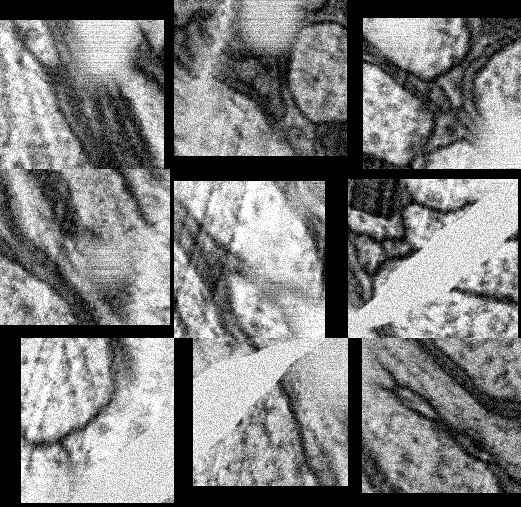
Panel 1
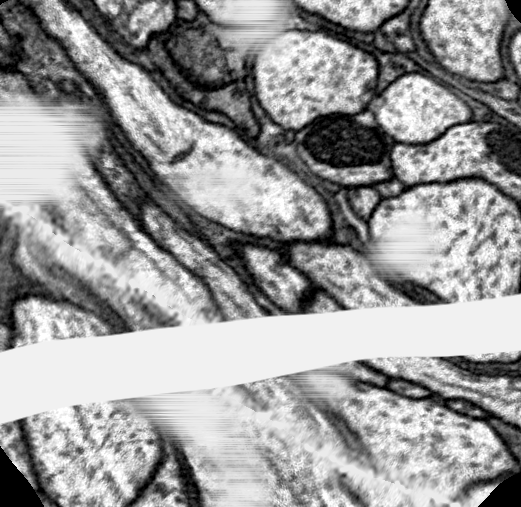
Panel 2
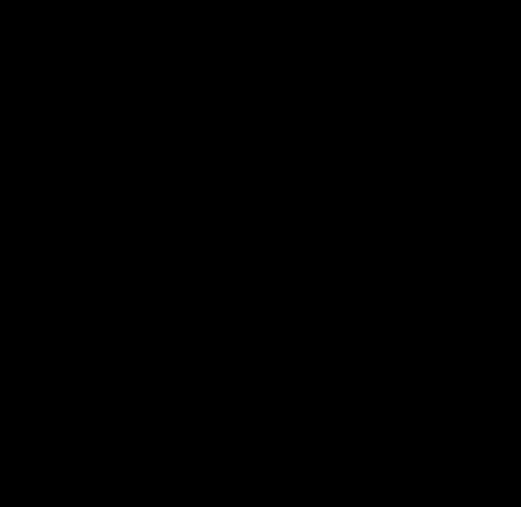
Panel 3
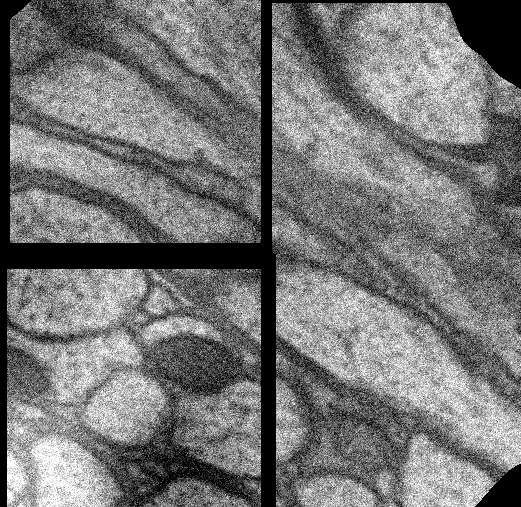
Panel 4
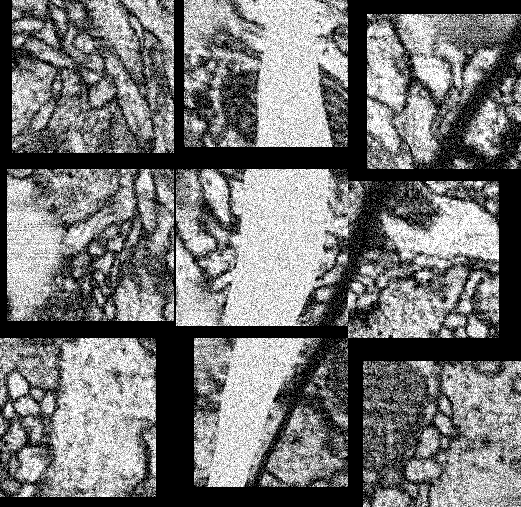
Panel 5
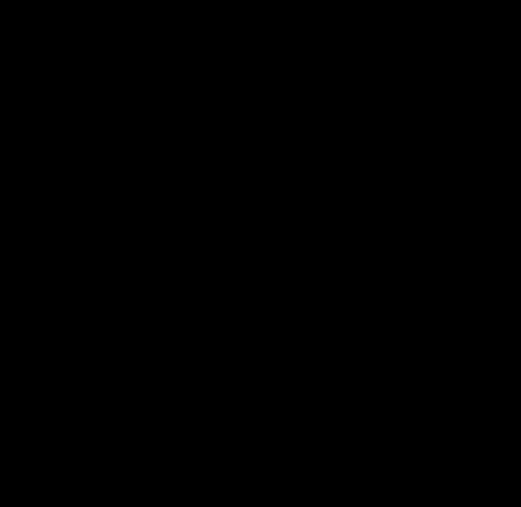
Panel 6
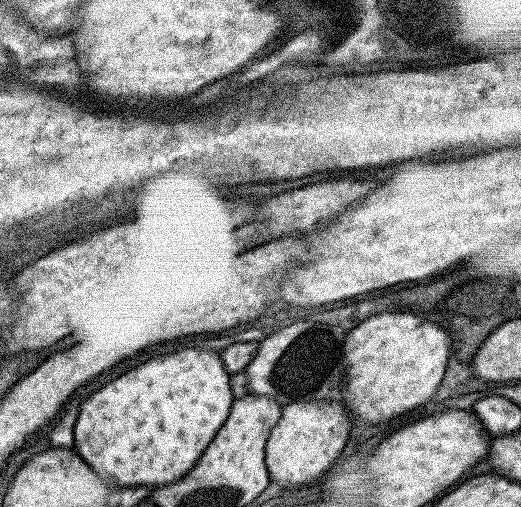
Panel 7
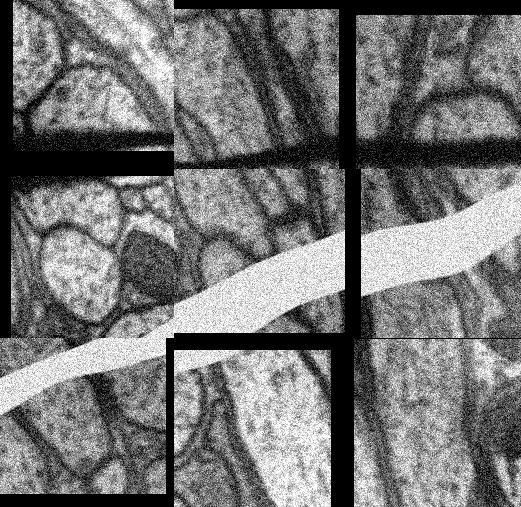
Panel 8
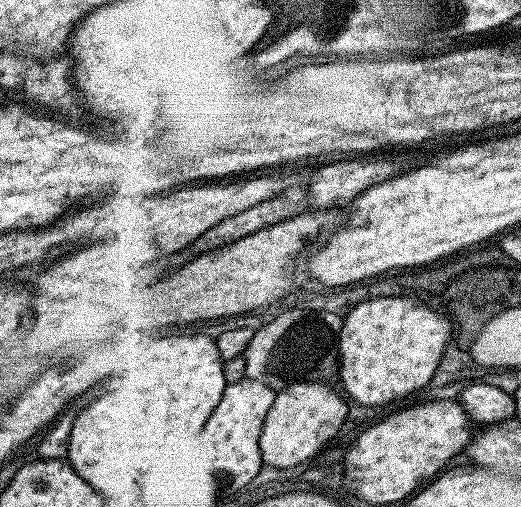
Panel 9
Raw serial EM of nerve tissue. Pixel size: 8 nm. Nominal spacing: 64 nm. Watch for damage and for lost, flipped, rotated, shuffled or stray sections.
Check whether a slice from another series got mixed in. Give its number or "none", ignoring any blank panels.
5

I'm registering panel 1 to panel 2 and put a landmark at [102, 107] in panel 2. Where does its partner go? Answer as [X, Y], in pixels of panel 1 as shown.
[113, 114]

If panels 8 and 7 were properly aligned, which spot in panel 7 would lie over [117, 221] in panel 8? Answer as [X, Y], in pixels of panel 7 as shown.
[262, 399]

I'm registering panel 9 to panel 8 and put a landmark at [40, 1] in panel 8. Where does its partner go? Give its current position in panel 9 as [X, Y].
[1, 482]

